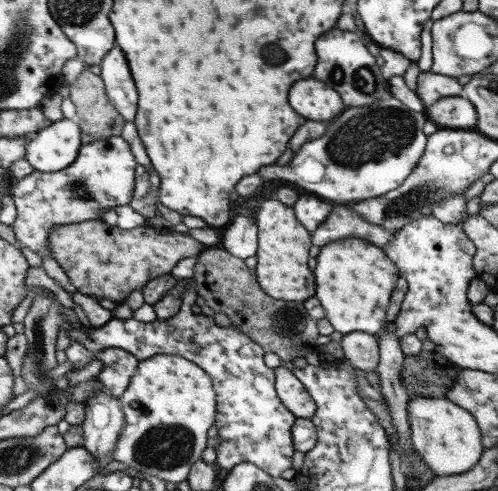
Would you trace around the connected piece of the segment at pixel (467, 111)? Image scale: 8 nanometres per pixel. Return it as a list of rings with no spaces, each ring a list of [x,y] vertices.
[[[447,97],[425,108],[424,114],[440,128],[474,129],[477,122],[476,109],[465,97]]]

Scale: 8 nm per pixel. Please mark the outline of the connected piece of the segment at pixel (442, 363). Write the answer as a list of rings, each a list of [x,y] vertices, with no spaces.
[[[422,349],[417,355],[404,356],[403,385],[412,397],[445,398],[457,377],[458,366],[442,354]]]

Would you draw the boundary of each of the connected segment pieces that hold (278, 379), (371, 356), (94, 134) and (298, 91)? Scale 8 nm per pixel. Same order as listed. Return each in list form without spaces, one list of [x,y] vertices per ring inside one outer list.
[[[275,368],[275,389],[282,404],[296,417],[311,419],[314,416],[317,409],[315,400],[290,369]]]
[[[349,332],[342,337],[345,360],[361,371],[376,370],[379,362],[379,342],[367,332]]]
[[[86,67],[71,85],[71,98],[76,106],[74,120],[80,127],[82,145],[121,135],[125,120],[108,101],[100,75]]]
[[[314,78],[296,82],[288,98],[290,106],[307,121],[326,122],[336,118],[344,110],[338,92],[334,92],[332,88],[324,86],[320,80]]]

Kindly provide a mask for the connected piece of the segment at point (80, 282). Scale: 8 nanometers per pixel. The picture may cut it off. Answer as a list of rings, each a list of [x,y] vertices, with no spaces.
[[[101,220],[53,226],[48,246],[51,256],[78,292],[96,300],[108,298],[115,303],[130,300],[133,290],[142,290],[149,280],[168,274],[180,260],[197,257],[206,248],[189,234],[173,229],[161,231],[142,225],[122,230]]]

